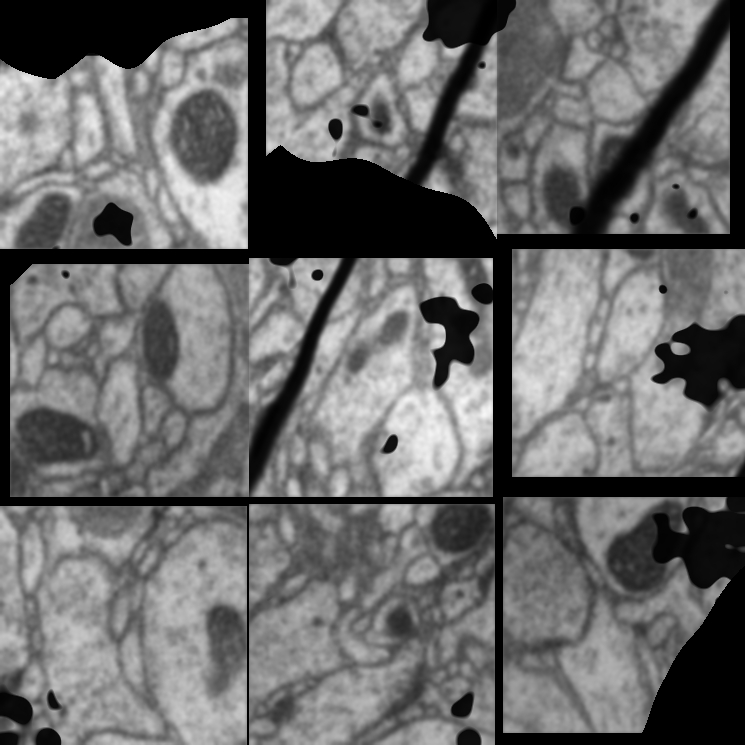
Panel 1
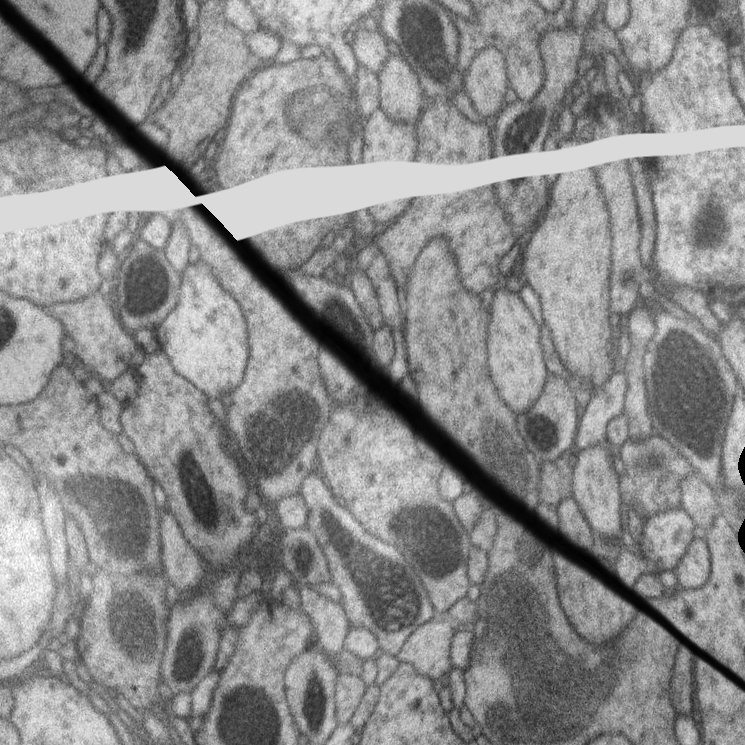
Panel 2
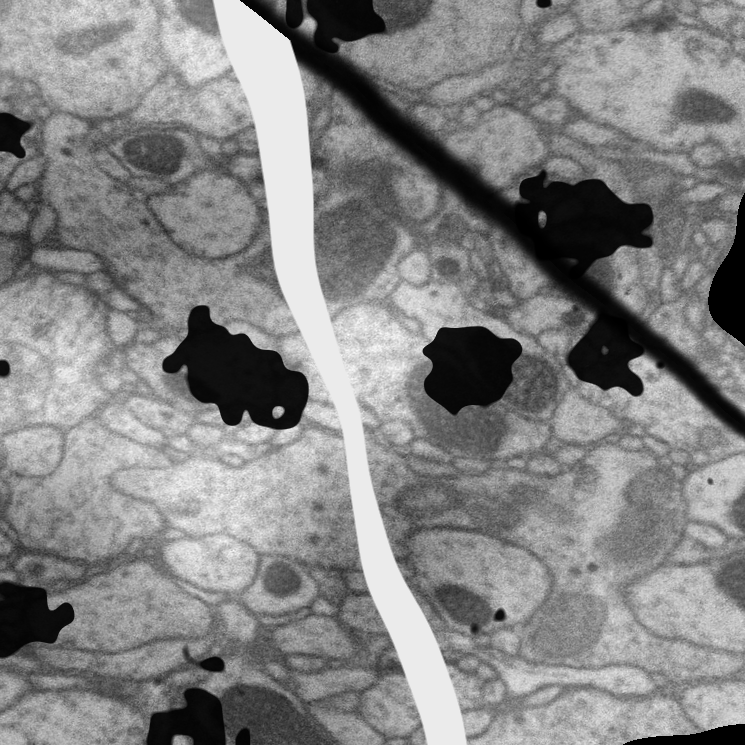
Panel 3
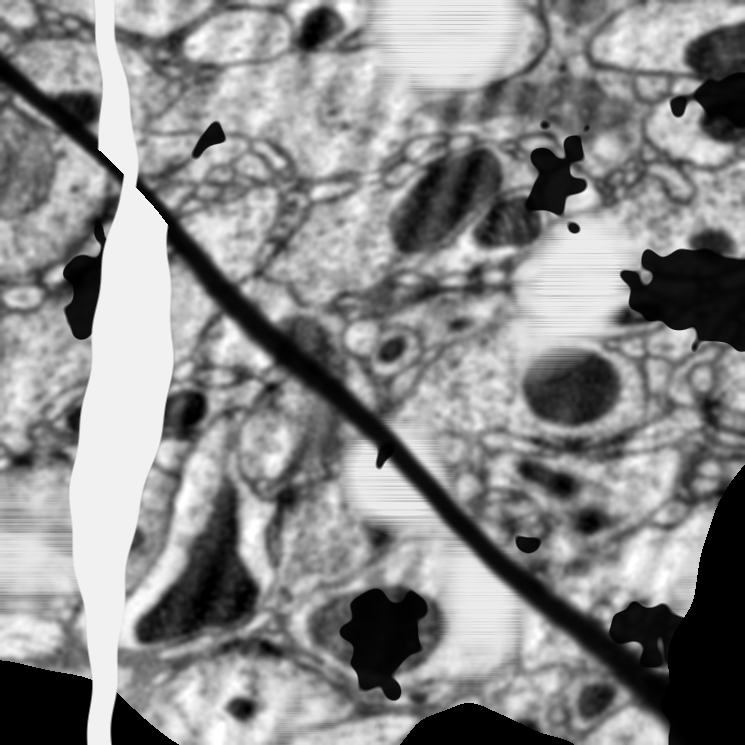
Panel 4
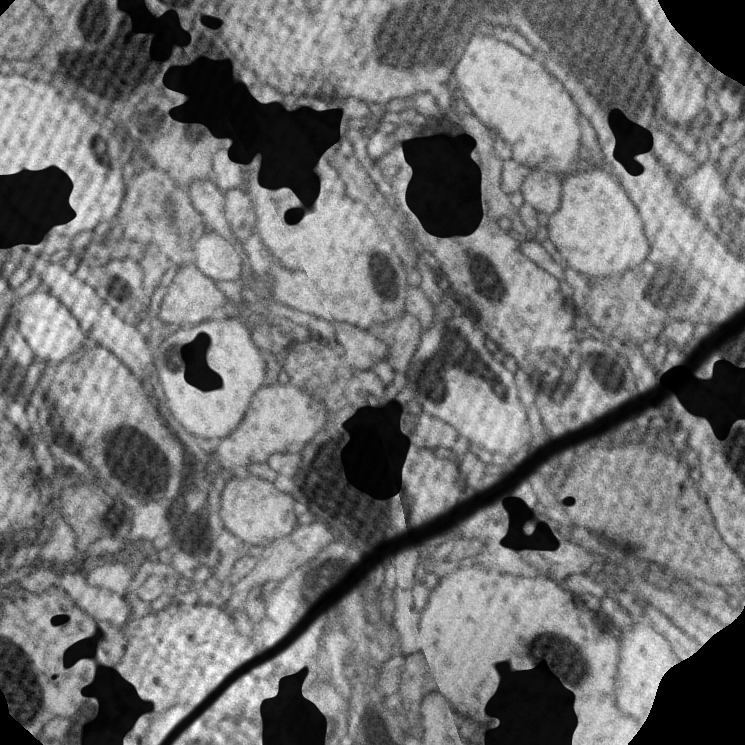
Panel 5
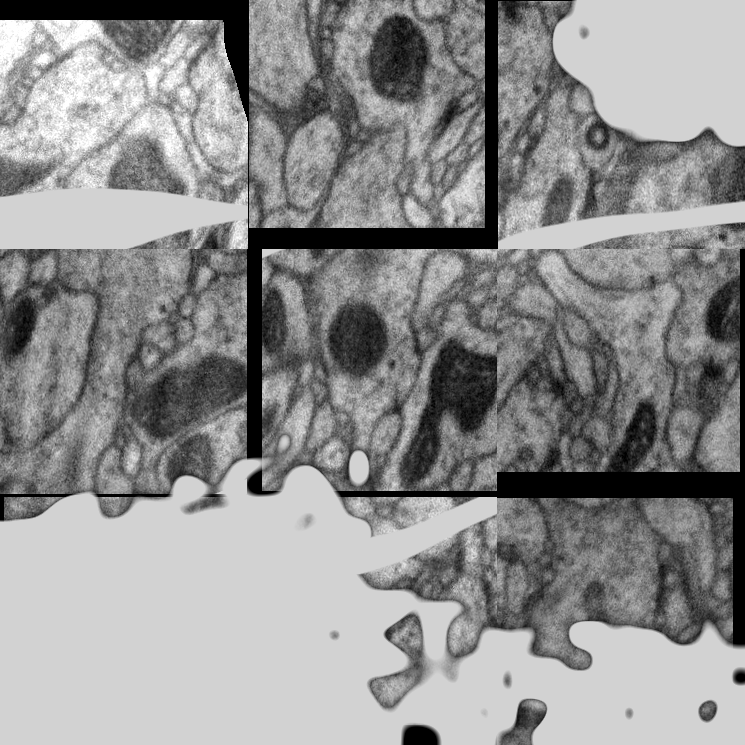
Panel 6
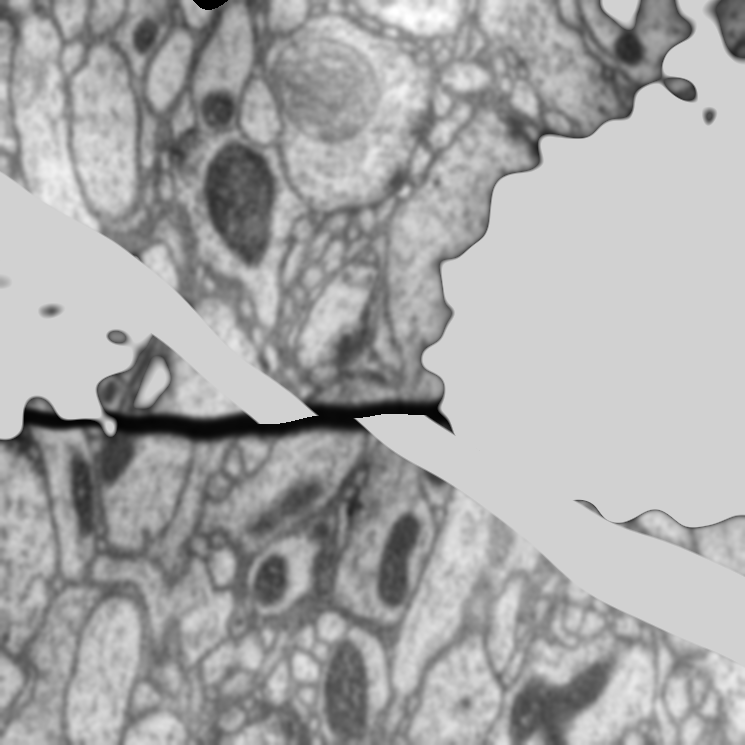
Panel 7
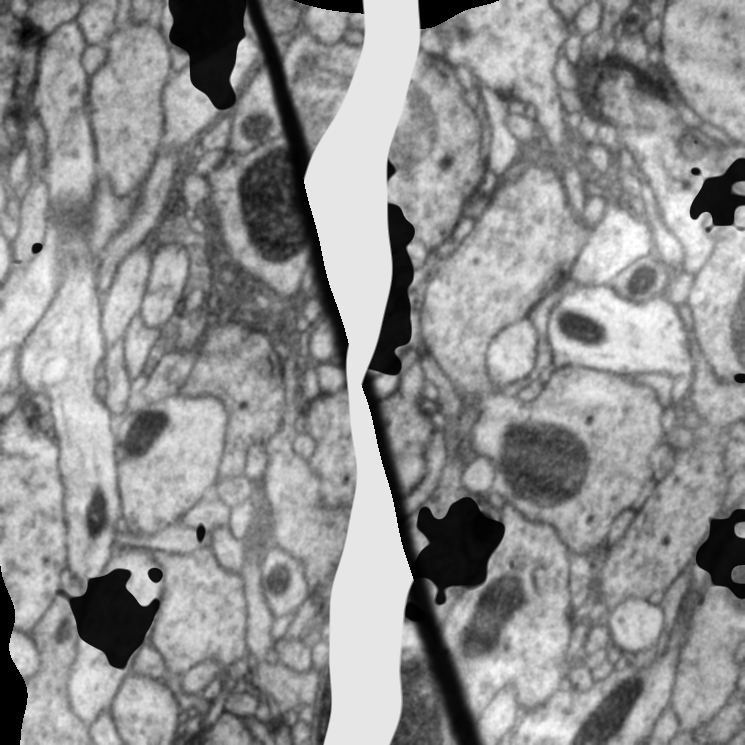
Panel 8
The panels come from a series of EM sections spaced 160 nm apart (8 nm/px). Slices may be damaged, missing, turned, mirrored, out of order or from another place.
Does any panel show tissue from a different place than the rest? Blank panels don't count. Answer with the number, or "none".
5

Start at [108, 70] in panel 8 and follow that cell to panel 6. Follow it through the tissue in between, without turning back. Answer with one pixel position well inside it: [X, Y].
[271, 55]

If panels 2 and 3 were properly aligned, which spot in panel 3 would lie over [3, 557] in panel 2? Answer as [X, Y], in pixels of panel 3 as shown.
[415, 36]

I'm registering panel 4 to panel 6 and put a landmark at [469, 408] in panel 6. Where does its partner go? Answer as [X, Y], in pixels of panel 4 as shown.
[606, 513]

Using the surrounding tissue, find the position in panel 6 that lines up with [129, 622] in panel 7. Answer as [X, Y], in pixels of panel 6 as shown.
[37, 484]

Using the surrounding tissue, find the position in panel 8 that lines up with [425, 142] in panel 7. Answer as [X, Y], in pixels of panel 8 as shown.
[480, 196]

